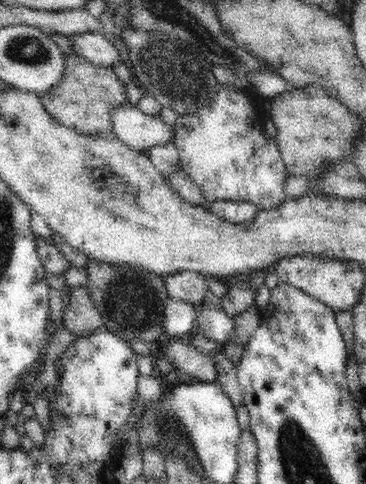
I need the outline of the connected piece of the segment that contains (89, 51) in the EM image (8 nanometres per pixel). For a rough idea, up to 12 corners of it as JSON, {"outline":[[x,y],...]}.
{"outline":[[101,31],[75,34],[74,54],[92,64],[122,64],[122,52]]}

